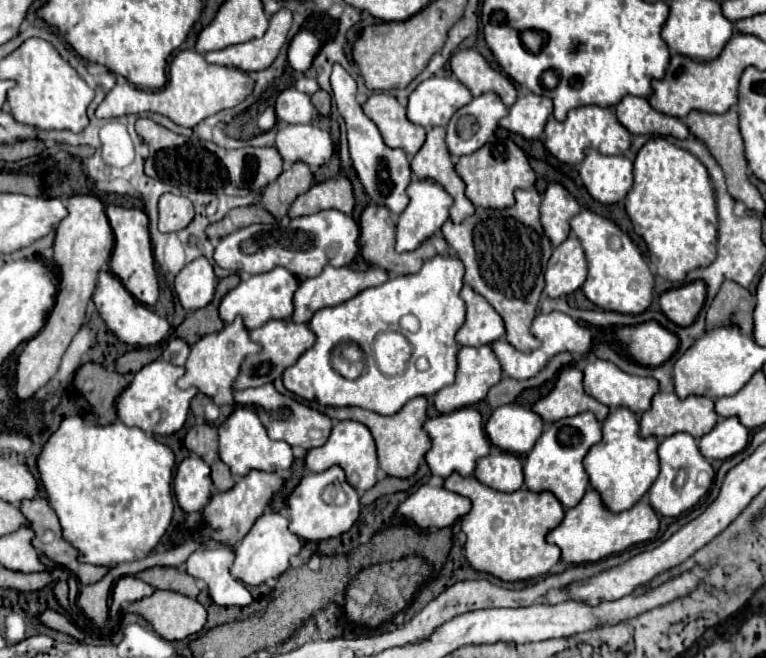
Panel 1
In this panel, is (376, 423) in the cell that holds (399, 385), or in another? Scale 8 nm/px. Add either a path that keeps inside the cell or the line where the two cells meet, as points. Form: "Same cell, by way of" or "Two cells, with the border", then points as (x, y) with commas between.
Two cells, with the border (312, 403), (333, 407), (357, 406), (364, 410), (383, 414), (384, 416), (391, 416), (399, 412), (406, 402), (418, 396), (425, 396), (429, 399)

